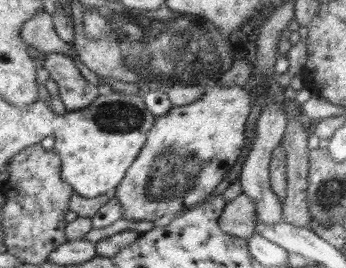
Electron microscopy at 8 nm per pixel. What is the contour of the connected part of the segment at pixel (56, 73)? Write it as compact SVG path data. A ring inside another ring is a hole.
M69 53L48 54L39 67L45 68L49 78L57 83L66 112L89 106L102 93L81 75Z

